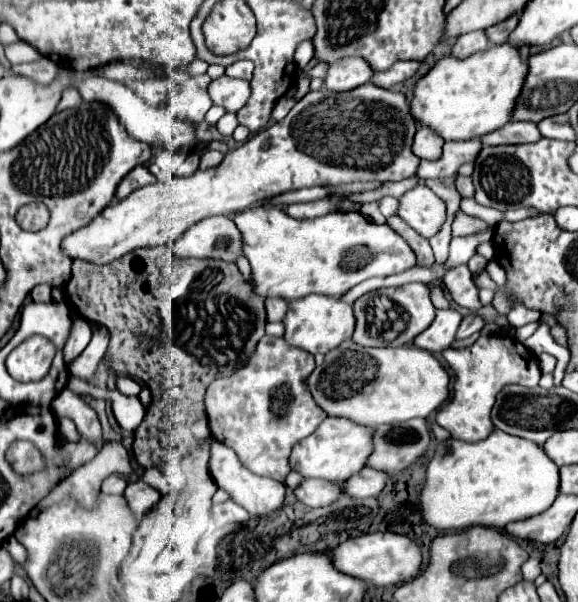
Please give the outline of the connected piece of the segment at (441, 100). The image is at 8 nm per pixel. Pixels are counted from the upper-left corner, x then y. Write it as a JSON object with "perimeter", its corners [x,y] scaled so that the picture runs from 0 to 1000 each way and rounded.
{"perimeter":[[[881,73],[849,76],[801,100],[766,93],[753,110],[721,133],[715,163],[708,166],[711,193],[728,206],[760,219],[766,233],[815,233],[863,216],[884,199],[891,166],[912,123],[912,100]]]}

